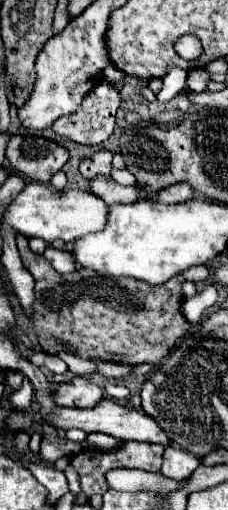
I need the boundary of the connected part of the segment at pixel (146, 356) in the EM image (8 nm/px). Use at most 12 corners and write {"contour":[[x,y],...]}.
{"contour":[[26,241],[34,329],[82,355],[160,365],[190,331],[164,285],[58,275]]}

